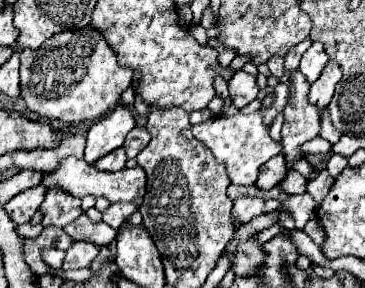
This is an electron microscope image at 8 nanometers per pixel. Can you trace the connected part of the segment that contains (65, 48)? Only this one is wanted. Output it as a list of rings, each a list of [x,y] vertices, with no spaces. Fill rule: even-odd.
[[[89,25],[53,35],[37,51],[25,49],[21,53],[21,97],[27,107],[41,117],[65,123],[97,121],[105,117],[131,85],[131,77],[133,71],[117,63],[105,37]]]

